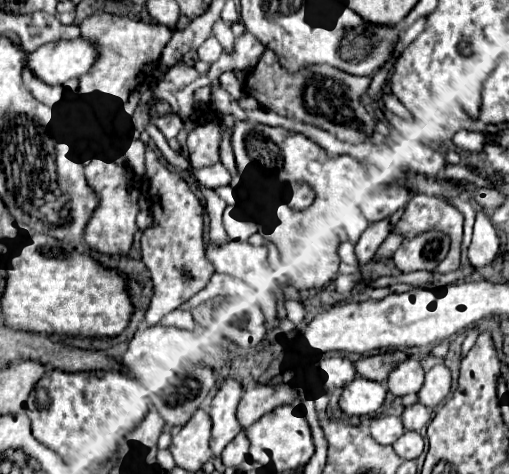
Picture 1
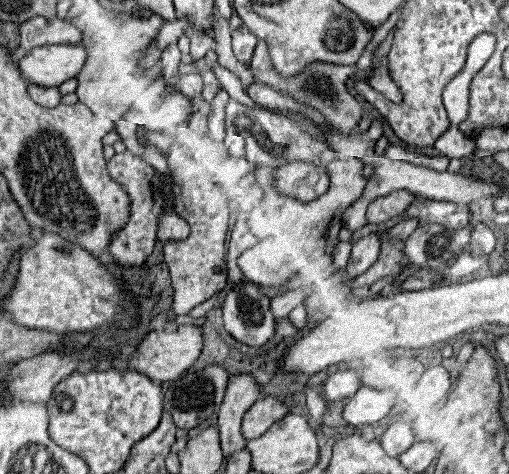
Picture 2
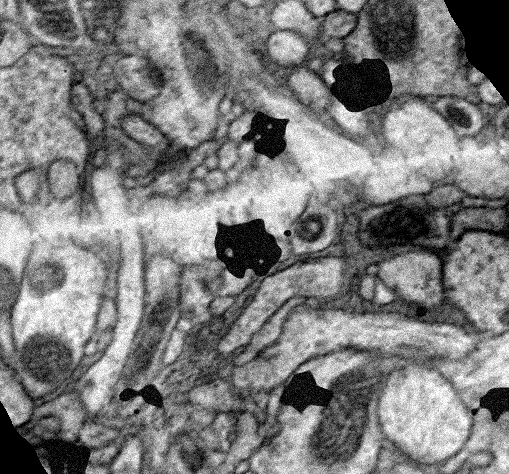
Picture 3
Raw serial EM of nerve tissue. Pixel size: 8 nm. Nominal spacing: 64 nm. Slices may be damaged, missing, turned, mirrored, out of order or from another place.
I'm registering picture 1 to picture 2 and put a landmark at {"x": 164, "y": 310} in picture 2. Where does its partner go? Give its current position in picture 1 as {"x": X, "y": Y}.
{"x": 146, "y": 309}

